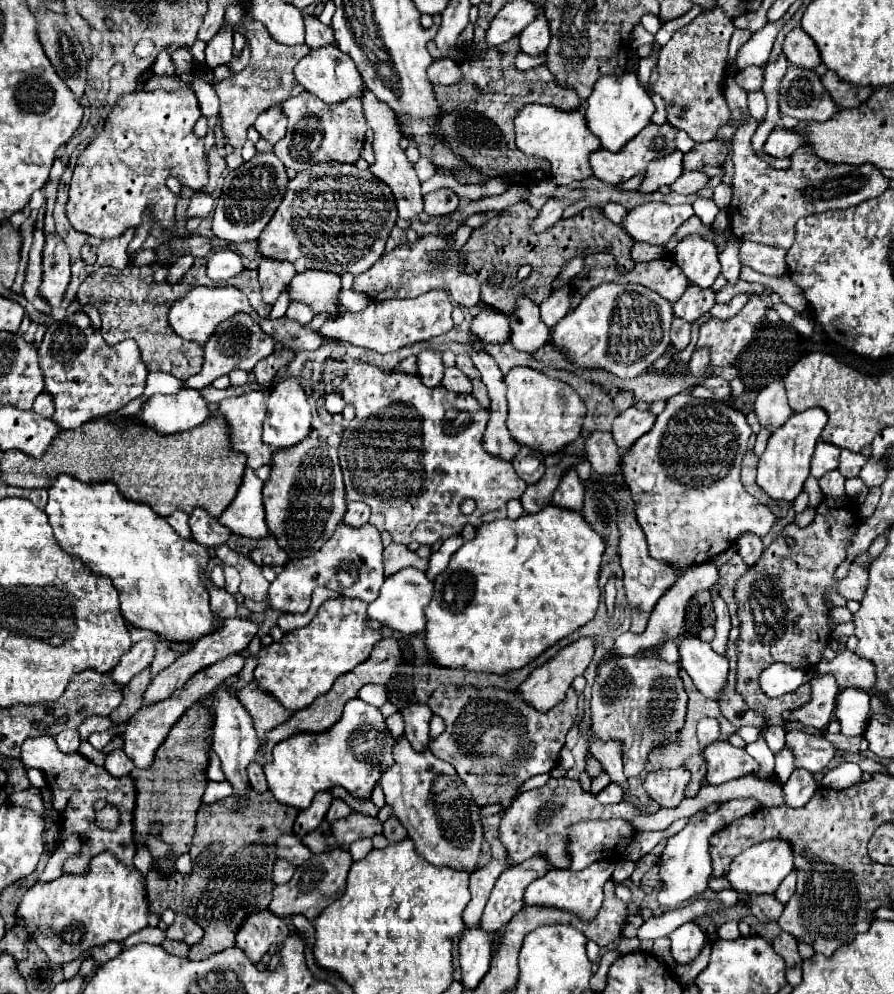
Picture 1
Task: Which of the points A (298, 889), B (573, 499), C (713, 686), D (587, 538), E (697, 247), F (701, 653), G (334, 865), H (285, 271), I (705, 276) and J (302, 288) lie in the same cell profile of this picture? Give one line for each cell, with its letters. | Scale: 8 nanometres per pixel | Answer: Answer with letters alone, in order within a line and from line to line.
A G
B
C F
D
E I
H
J

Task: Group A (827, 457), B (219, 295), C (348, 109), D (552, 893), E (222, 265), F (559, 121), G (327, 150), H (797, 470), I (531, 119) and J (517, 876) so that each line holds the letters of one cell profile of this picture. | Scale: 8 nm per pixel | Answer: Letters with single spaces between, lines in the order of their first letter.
A
B
C G
D
E
F I
H
J

